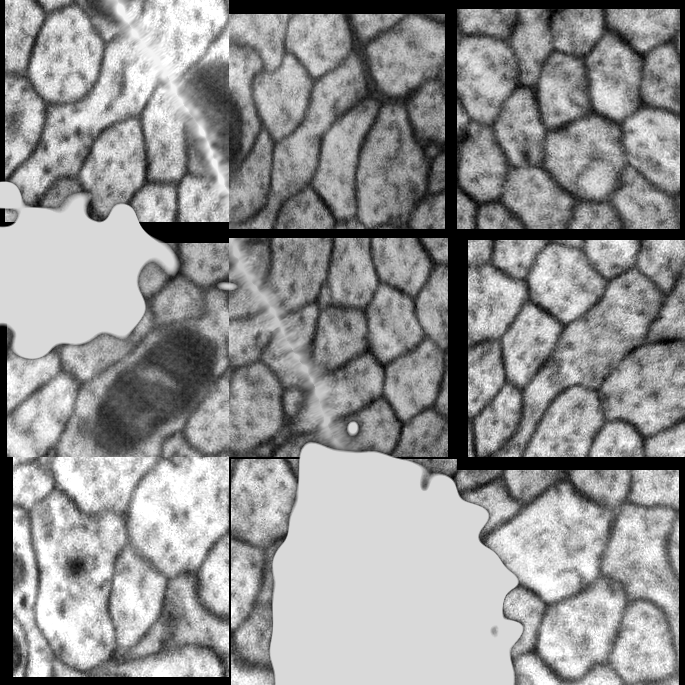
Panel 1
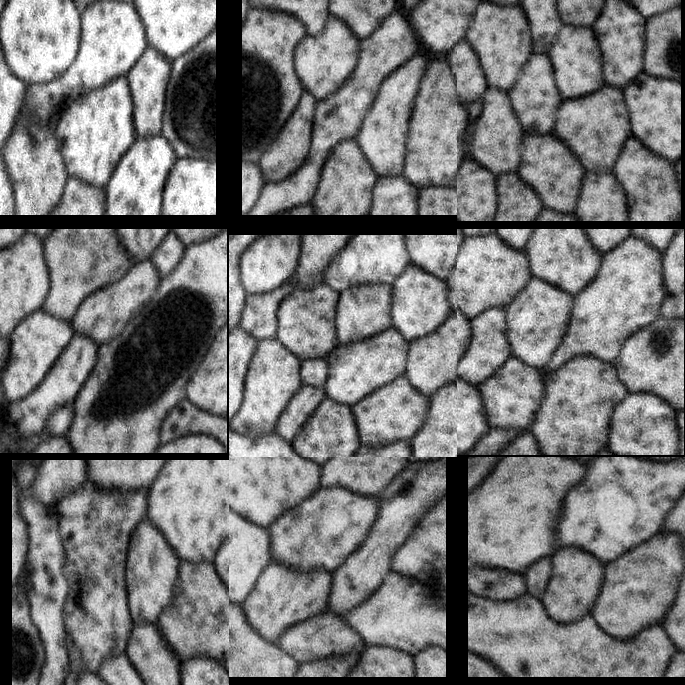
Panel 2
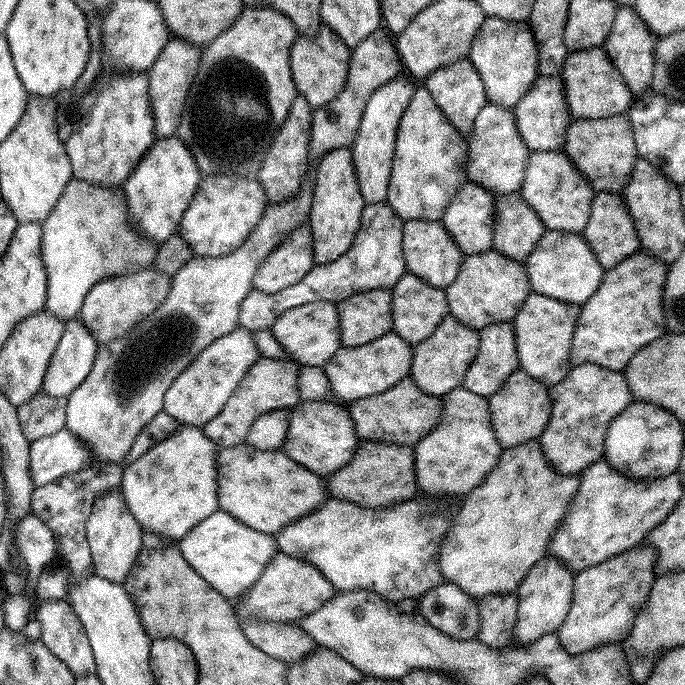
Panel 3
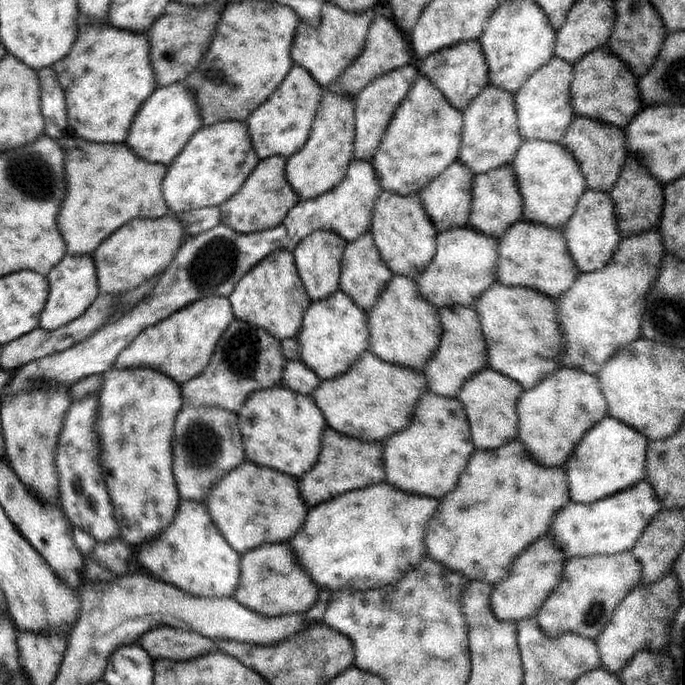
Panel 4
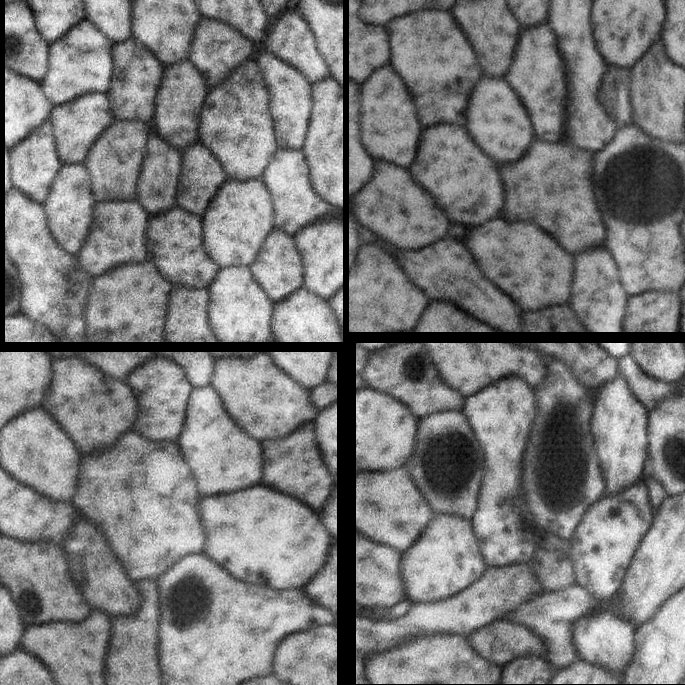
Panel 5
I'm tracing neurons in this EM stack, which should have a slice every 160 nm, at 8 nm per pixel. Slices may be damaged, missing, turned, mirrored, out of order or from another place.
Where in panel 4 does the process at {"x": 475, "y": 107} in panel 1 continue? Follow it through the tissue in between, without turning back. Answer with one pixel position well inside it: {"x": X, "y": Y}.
{"x": 519, "y": 40}

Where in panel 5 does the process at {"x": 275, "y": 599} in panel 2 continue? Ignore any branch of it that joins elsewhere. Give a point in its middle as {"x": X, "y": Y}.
{"x": 367, "y": 574}

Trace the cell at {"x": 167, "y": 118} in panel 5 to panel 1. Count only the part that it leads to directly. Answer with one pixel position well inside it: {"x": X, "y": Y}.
{"x": 481, "y": 170}

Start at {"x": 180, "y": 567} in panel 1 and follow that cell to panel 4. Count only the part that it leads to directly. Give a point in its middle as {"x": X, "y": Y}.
{"x": 137, "y": 407}

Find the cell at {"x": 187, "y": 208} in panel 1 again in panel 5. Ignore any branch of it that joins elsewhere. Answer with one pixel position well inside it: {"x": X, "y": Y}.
{"x": 465, "y": 184}

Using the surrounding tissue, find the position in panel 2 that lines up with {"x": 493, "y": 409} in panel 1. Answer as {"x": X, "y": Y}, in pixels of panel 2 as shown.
{"x": 497, "y": 385}

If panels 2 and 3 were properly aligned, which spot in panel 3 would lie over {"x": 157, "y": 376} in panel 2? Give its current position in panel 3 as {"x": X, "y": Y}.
{"x": 144, "y": 391}

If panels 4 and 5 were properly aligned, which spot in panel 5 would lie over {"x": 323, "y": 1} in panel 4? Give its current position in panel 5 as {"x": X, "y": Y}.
{"x": 366, "y": 2}

